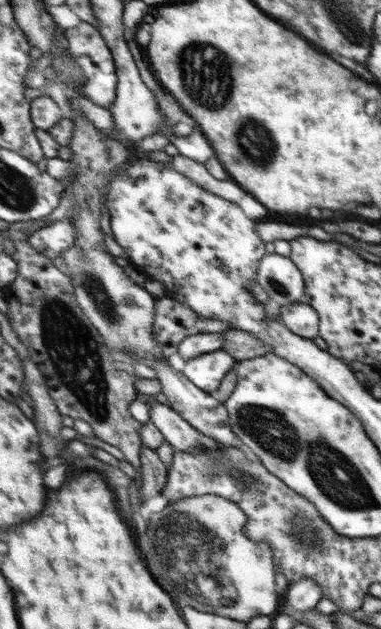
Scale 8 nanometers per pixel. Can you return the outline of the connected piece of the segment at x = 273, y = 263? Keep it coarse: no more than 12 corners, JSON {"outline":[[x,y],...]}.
{"outline":[[265,254],[256,281],[278,308],[303,301],[289,257]]}

